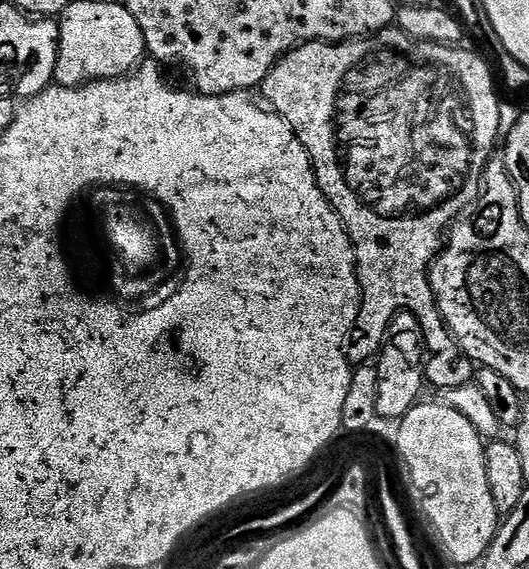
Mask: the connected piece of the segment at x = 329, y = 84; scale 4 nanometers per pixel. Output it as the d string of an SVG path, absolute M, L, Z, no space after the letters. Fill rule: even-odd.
M350 38L347 42L306 42L304 46L290 50L276 62L274 68L265 76L261 87L264 98L262 101L290 124L297 140L301 140L305 152L309 152L309 160L317 184L321 188L325 200L329 200L333 212L337 212L341 224L347 229L351 246L355 249L355 270L359 273L361 301L355 328L351 331L349 339L347 359L353 364L370 363L382 351L387 342L387 330L391 327L391 322L395 319L396 314L406 312L412 314L423 329L423 340L427 353L425 358L426 381L430 385L432 382L433 385L439 386L440 391L444 391L463 386L466 382L472 381L473 363L470 358L461 353L459 343L451 337L451 331L448 330L439 314L439 306L431 291L429 267L439 257L439 251L443 249L445 239L448 237L455 219L479 197L481 186L478 181L468 180L459 191L452 194L439 206L434 206L432 210L425 210L422 214L410 216L388 216L379 214L376 210L370 210L355 195L355 190L349 188L347 171L341 163L341 148L337 139L337 105L341 85L347 75L353 70L358 70L364 62L376 53L377 47L373 43L371 38Z

